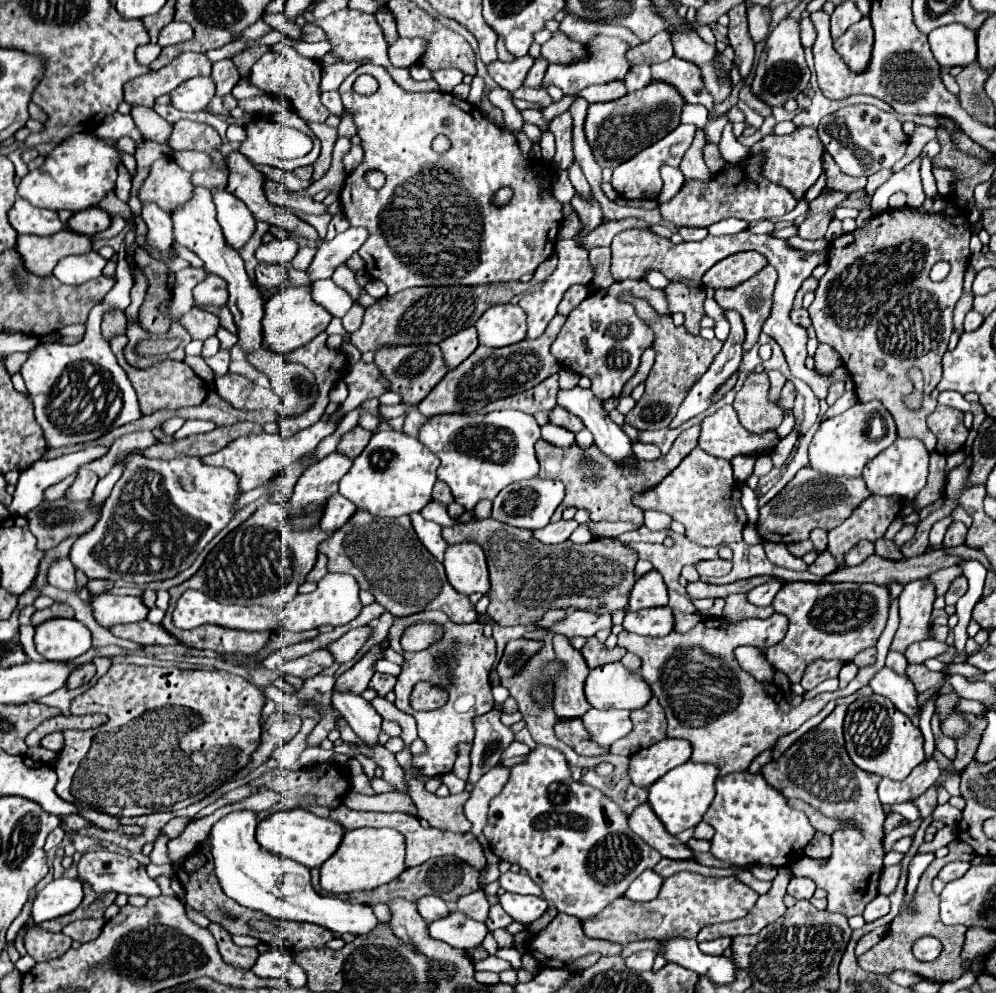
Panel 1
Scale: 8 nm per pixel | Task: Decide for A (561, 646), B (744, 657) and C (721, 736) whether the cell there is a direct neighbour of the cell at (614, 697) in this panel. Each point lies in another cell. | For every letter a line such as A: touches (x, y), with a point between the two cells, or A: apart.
A: touches (584, 690)
B: apart
C: touches (646, 683)

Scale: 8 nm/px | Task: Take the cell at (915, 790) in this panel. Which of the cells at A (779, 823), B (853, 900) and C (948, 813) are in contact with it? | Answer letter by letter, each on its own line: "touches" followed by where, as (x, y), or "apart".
A: apart
B: touches (877, 792)
C: apart

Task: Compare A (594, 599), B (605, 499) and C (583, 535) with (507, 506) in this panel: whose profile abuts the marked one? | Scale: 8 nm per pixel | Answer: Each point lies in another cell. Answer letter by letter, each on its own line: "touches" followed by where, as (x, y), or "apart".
A: touches (510, 525)
B: touches (563, 496)
C: apart

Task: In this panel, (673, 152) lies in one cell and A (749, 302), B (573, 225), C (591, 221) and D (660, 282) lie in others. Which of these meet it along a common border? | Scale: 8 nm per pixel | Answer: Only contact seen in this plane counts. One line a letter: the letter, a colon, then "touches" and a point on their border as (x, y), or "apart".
A: apart
B: apart
C: apart
D: apart

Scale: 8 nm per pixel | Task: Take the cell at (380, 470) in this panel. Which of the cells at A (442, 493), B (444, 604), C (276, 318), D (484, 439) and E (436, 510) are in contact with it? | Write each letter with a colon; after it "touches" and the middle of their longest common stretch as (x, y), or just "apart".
A: touches (432, 490)
B: touches (379, 516)
C: apart
D: touches (433, 453)
E: touches (425, 506)

